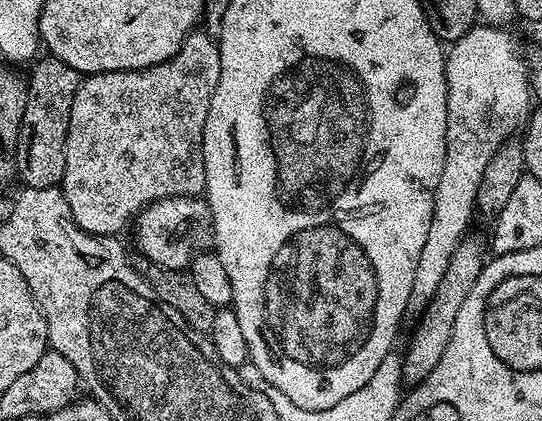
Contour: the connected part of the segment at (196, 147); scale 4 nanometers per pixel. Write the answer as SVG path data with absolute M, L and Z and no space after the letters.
M204 30L191 32L183 41L183 45L167 61L159 65L144 67L141 71L104 71L98 75L87 75L82 78L79 89L75 93L75 101L71 101L71 121L65 142L65 172L60 181L60 188L65 192L65 200L71 209L73 219L89 235L109 237L117 235L128 228L136 220L137 214L150 203L175 197L176 195L200 196L205 190L205 158L203 157L203 129L207 125L207 113L211 109L211 97L215 97L215 85L219 85L219 69L221 68L221 48L218 40L204 35Z

